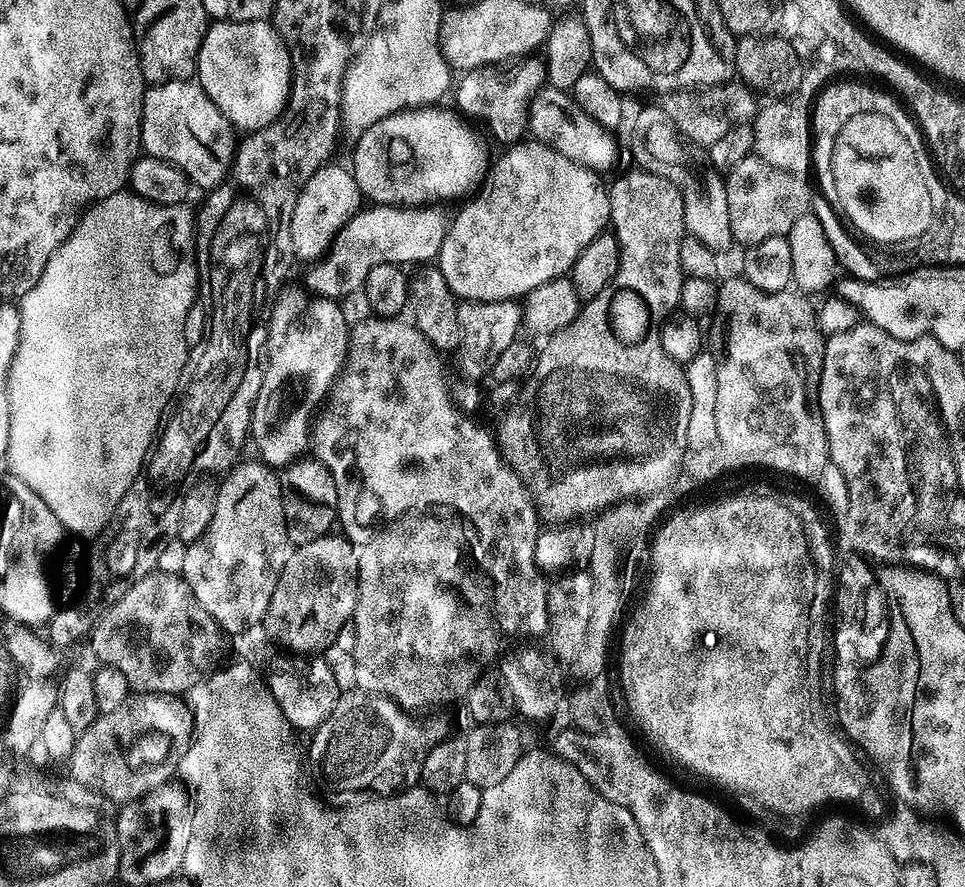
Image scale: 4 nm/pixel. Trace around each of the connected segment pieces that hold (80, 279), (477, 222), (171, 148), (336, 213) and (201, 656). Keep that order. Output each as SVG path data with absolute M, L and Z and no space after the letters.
M128 190L110 194L85 212L70 238L62 242L62 246L54 250L54 254L50 254L50 262L46 262L42 278L38 278L38 282L25 296L19 297L20 341L8 375L10 446L6 468L12 475L26 482L26 486L30 486L30 490L34 490L34 494L38 494L38 498L42 498L42 502L46 502L46 506L54 510L54 518L58 518L65 533L72 535L73 532L76 536L95 538L112 521L118 502L122 502L126 490L130 490L162 427L162 417L167 413L171 398L176 392L182 366L186 366L188 361L190 345L186 342L184 333L186 314L198 300L194 212L188 207L187 203L151 204L149 200L141 200Z
M520 142L515 146L503 149L500 157L495 157L494 163L489 167L478 191L471 197L469 204L460 208L460 213L451 217L448 225L448 233L442 242L442 250L438 257L438 270L442 278L446 278L446 286L461 301L476 301L478 303L498 302L500 300L515 300L527 297L538 286L542 286L551 280L559 280L565 274L571 273L574 262L590 246L590 242L600 232L605 231L610 224L610 198L608 197L609 185L600 181L599 171L582 166L570 158L566 158L555 148L547 148L546 145L536 142Z
M171 80L165 84L154 84L145 87L144 105L142 106L142 126L140 127L140 143L143 151L149 156L165 160L167 164L173 164L178 170L188 175L189 181L203 190L217 188L232 168L232 158L236 153L238 143L237 129L214 106L214 102L202 90L202 86L195 80Z
M329 162L315 172L302 186L298 194L298 202L294 202L294 214L290 218L290 238L292 254L297 261L314 262L323 257L332 240L354 218L354 214L362 207L362 197L358 182L347 167L337 162Z
M150 570L142 579L133 581L116 602L101 611L88 642L98 662L118 671L133 693L176 696L187 693L211 671L212 659L217 656L223 637L217 623L198 604L194 592L179 573L156 571Z

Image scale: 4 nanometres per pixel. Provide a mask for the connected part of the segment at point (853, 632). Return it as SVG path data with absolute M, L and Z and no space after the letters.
M847 553L843 558L839 563L842 585L836 591L835 601L842 623L835 625L832 647L835 663L854 670L857 666L867 667L879 658L888 636L889 616L887 596L876 581L869 561L856 553Z

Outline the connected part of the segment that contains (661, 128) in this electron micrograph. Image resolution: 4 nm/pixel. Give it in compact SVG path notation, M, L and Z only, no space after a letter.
M644 108L632 120L632 156L645 172L653 172L680 188L684 202L684 226L687 235L706 242L718 254L733 247L730 230L730 206L726 202L726 186L715 171L706 169L699 147L693 146L680 133L673 113L664 108Z

